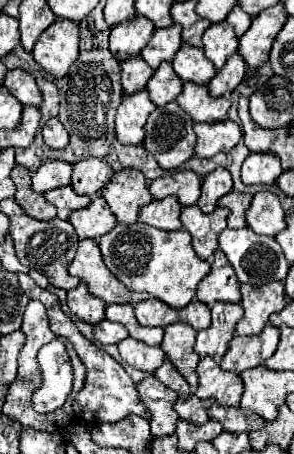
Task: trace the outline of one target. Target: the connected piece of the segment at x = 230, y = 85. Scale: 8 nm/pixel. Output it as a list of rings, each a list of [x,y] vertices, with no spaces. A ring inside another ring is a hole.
[[[233,53],[225,65],[217,71],[217,75],[209,81],[209,93],[211,97],[229,95],[241,81],[245,79],[245,61],[239,53]]]

